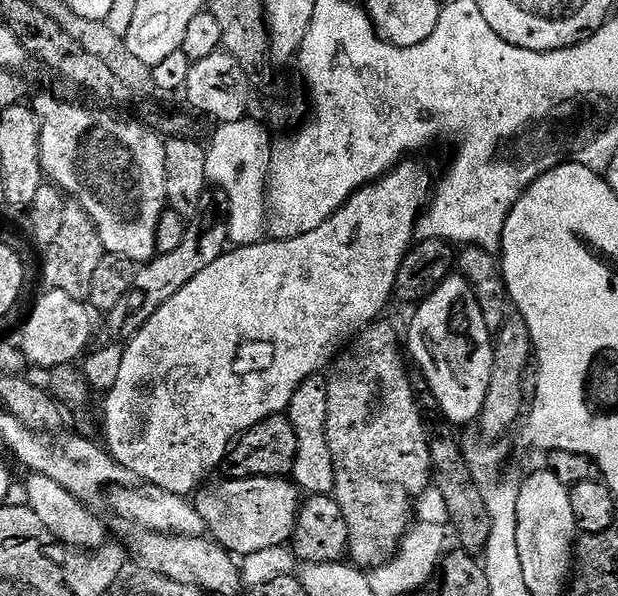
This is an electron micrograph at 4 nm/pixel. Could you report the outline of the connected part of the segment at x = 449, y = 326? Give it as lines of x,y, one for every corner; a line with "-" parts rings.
450,276
414,310
407,334
405,330
410,361
419,365
440,412
449,421
459,426
474,423
483,410
485,392
489,392
495,343
473,288
466,278

